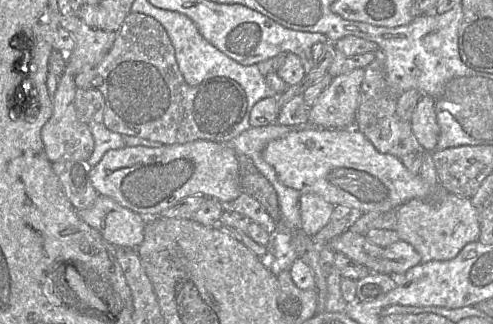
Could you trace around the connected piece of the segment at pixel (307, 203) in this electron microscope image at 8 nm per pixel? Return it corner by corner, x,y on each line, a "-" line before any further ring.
302,193
299,199
301,229
314,236
329,222
334,205
315,193

